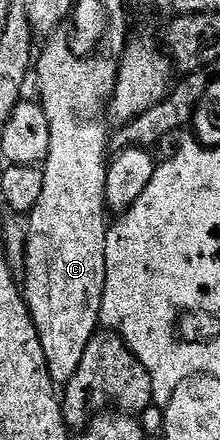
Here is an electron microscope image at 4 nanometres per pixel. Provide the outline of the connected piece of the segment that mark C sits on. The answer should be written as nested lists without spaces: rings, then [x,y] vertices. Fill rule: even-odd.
[[[97,50],[84,57],[76,57],[69,51],[42,52],[36,56],[36,72],[38,68],[38,92],[42,110],[50,123],[50,137],[48,138],[48,154],[41,165],[44,174],[44,190],[40,194],[40,202],[28,214],[30,225],[24,228],[26,239],[26,250],[24,266],[26,266],[26,284],[24,280],[24,295],[26,305],[30,308],[30,316],[34,320],[36,330],[40,334],[40,346],[44,346],[44,358],[48,362],[48,374],[54,379],[55,385],[64,386],[76,374],[76,366],[80,366],[80,358],[84,358],[84,346],[88,346],[94,333],[100,328],[100,306],[104,294],[104,278],[106,277],[106,263],[104,262],[104,246],[106,245],[106,234],[108,231],[108,209],[106,206],[106,170],[108,167],[108,128],[105,128],[98,119],[104,116],[104,109],[111,99],[114,84],[118,81],[118,66],[120,63],[119,53],[103,52]]]

